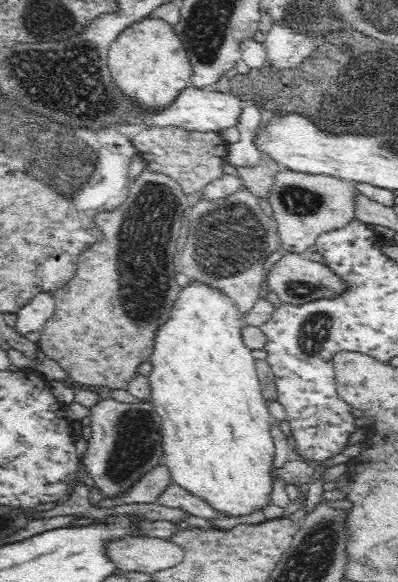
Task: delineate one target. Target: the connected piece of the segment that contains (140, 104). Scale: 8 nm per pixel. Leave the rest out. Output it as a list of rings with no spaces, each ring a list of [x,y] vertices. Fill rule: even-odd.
[[[145,17],[127,25],[125,29],[121,29],[113,37],[113,43],[109,45],[105,55],[107,55],[107,59],[105,59],[106,70],[109,71],[111,83],[121,91],[121,97],[125,98],[125,102],[129,102],[130,111],[134,113],[132,117],[141,114],[161,115],[183,87],[191,86],[189,77],[192,72],[183,45],[179,42],[174,28],[158,18]]]

